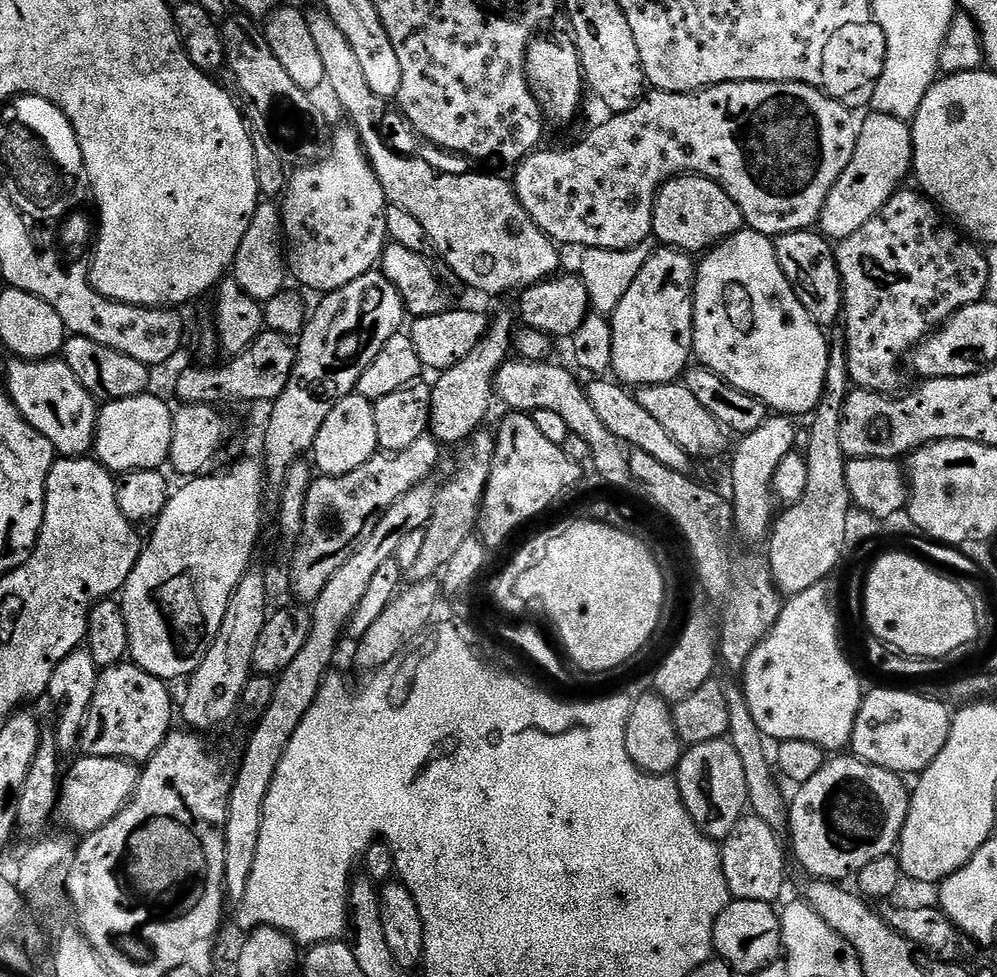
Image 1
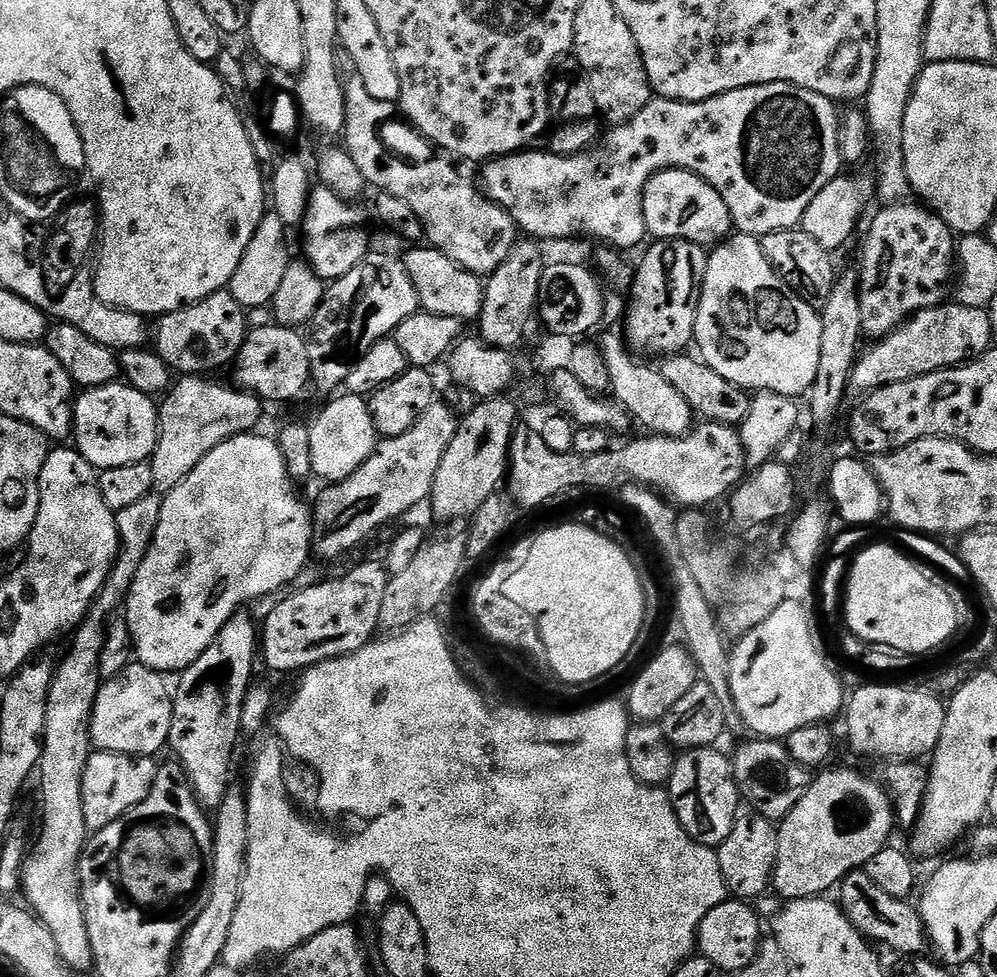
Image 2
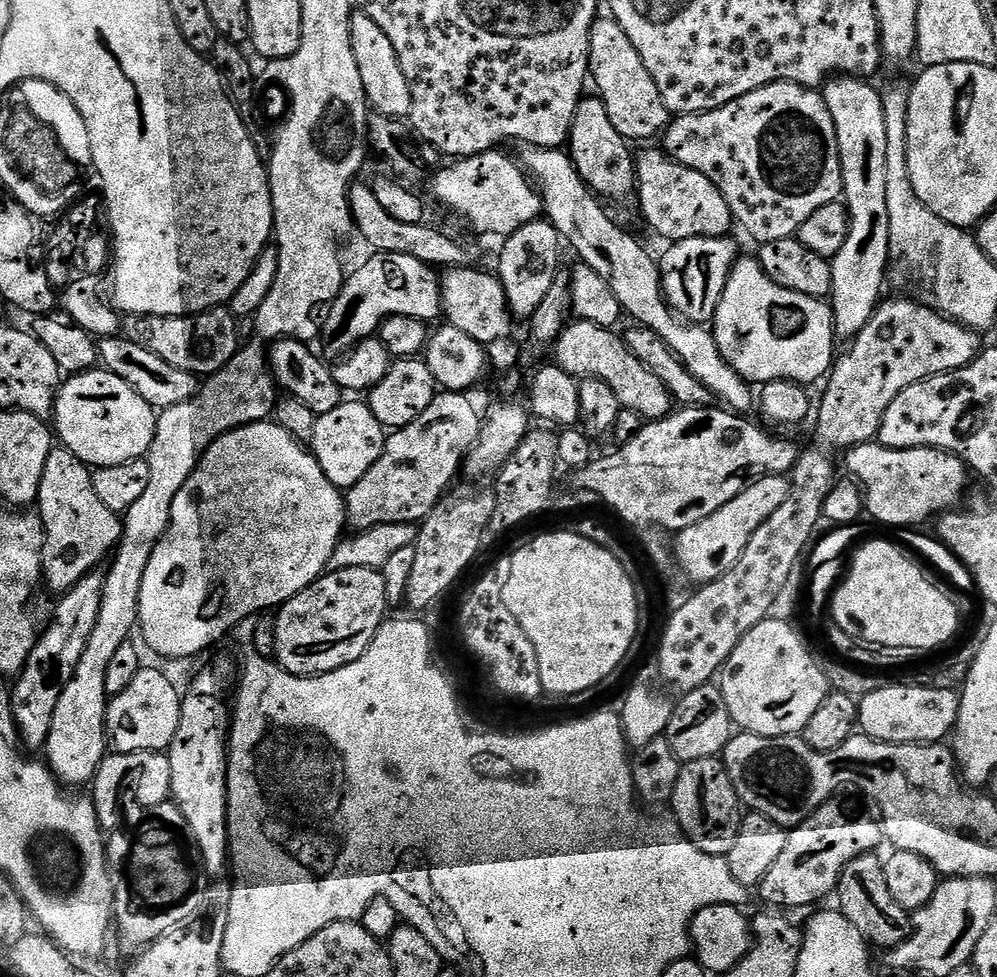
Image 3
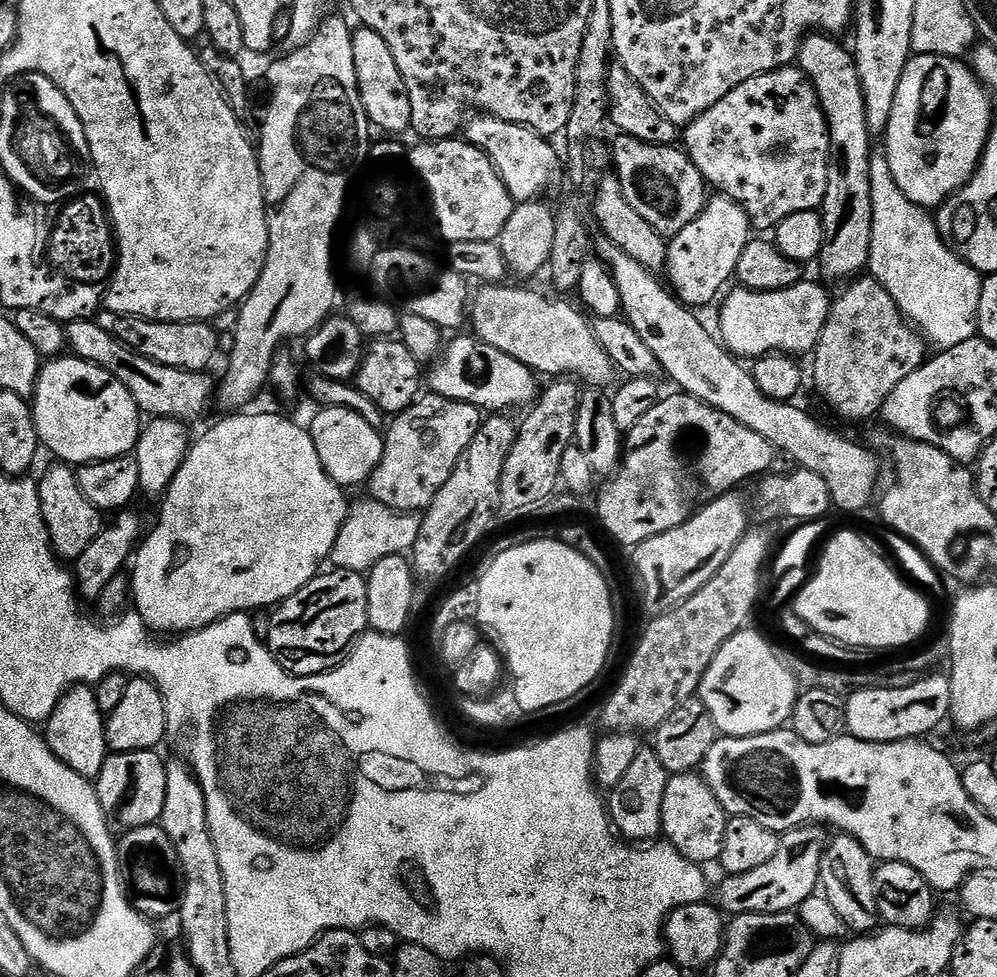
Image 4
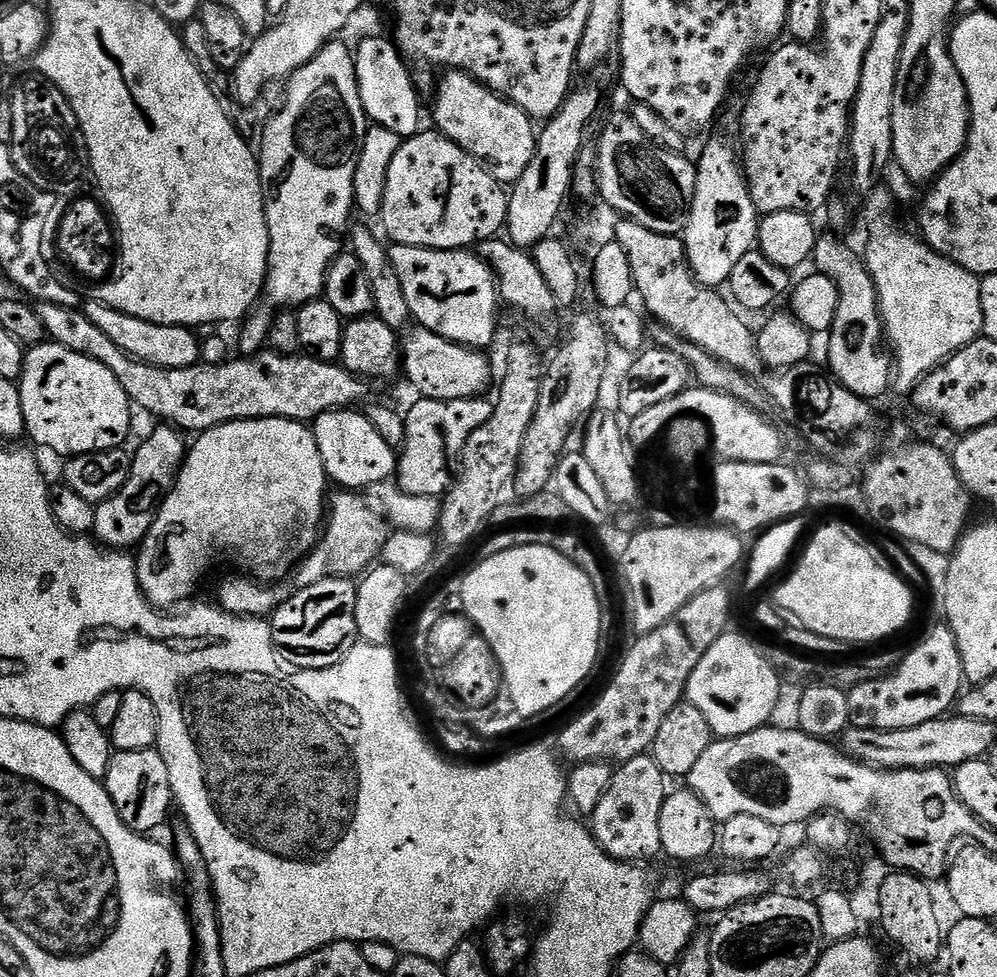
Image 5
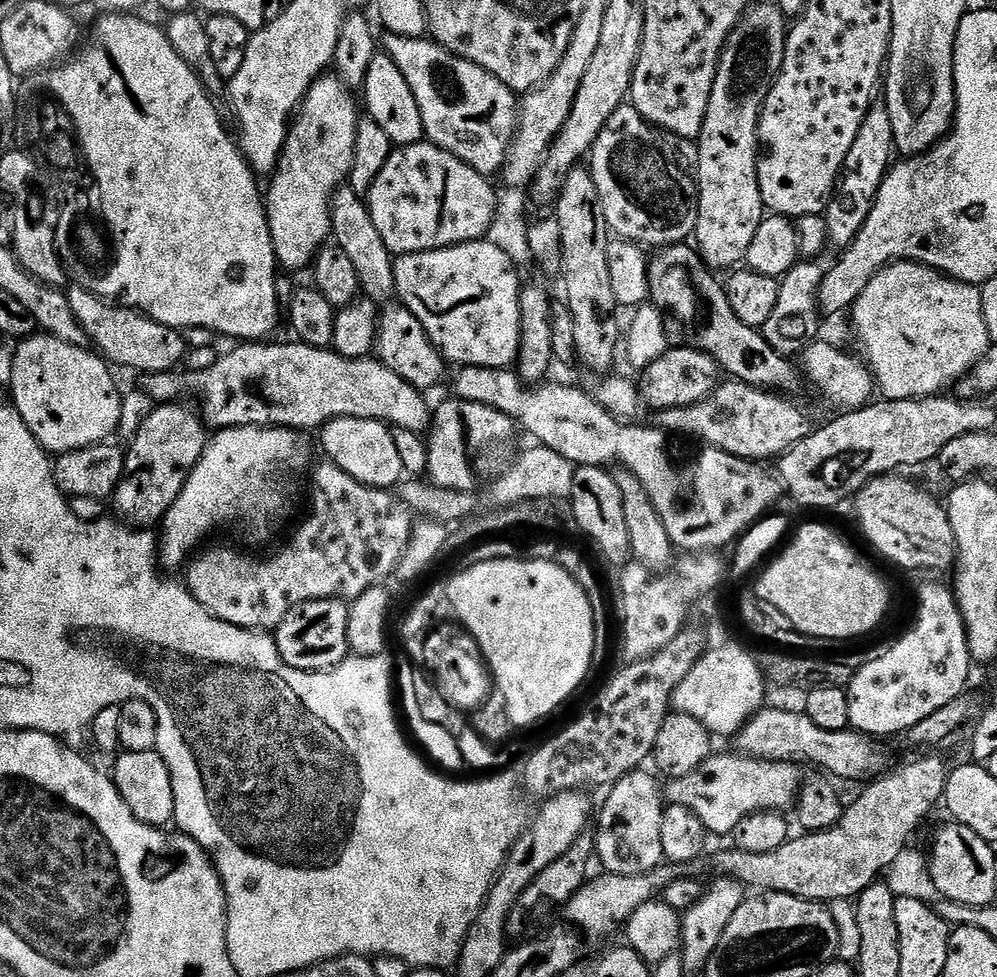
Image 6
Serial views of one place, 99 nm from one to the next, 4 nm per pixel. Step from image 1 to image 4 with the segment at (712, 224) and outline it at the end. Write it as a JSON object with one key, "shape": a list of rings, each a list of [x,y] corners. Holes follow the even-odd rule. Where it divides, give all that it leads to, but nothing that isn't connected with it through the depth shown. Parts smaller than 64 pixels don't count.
{"shape":[[[623,134],[615,137],[612,144],[612,160],[616,163],[614,175],[622,182],[622,194],[626,194],[626,202],[654,226],[656,232],[660,232],[665,238],[677,236],[694,218],[702,214],[705,204],[710,199],[709,189],[706,187],[704,175],[694,166],[694,162],[688,157],[688,153],[676,146],[666,144],[647,144],[633,136]]]}

